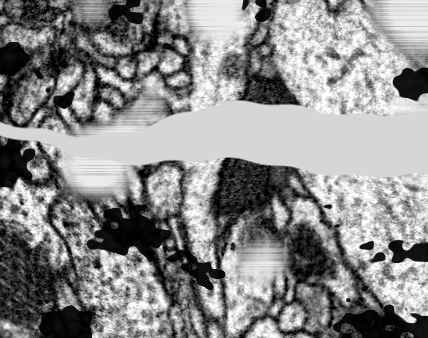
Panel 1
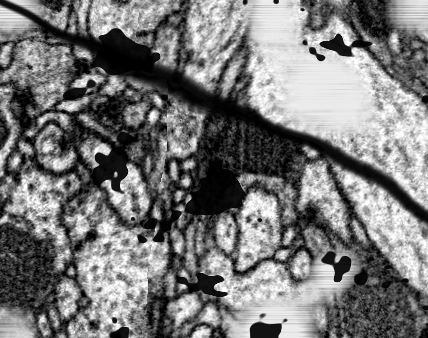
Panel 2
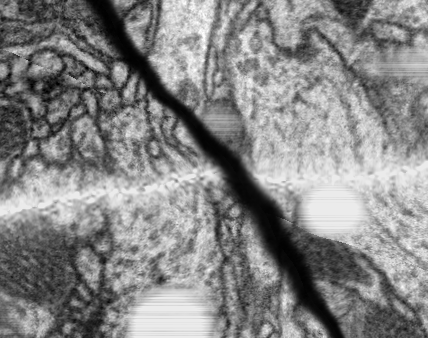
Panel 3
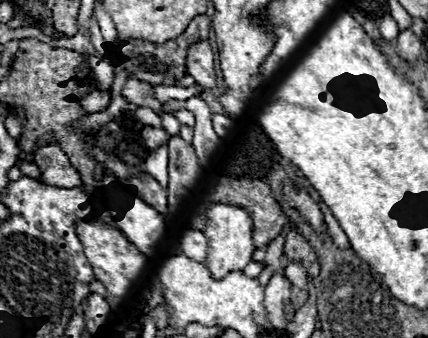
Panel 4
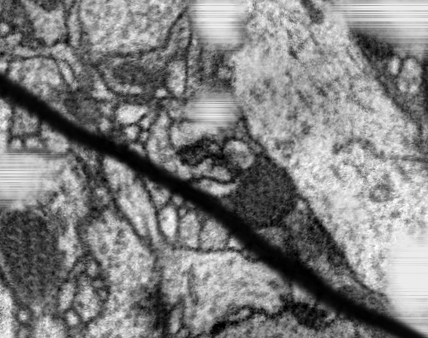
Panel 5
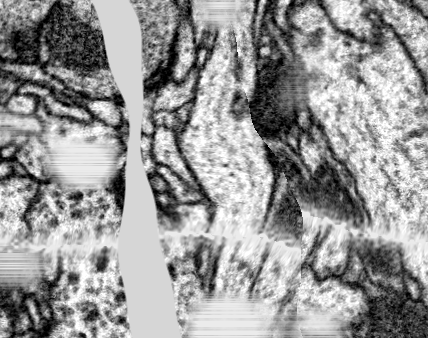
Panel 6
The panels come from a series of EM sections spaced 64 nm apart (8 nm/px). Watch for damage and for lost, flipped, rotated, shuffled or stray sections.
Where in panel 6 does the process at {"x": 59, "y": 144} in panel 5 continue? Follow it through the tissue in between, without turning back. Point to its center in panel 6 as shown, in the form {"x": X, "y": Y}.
{"x": 0, "y": 171}

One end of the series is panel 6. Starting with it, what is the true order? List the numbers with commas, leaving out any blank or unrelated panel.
6, 3, 1, 2, 4, 5

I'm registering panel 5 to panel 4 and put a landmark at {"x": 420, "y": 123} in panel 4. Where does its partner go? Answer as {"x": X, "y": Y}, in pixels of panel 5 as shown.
{"x": 417, "y": 135}

